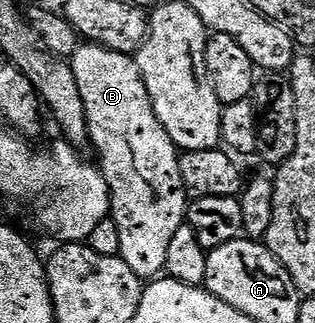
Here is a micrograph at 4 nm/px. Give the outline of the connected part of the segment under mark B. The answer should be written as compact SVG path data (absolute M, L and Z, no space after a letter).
M81 44L71 55L71 65L87 116L89 142L97 149L96 161L107 180L111 217L115 228L119 228L119 257L125 261L127 268L131 268L131 272L135 272L135 276L142 280L156 279L167 264L167 248L175 232L179 232L179 228L187 222L187 195L179 176L179 151L171 136L167 136L163 124L159 124L151 96L143 84L143 76L130 55L102 46Z

